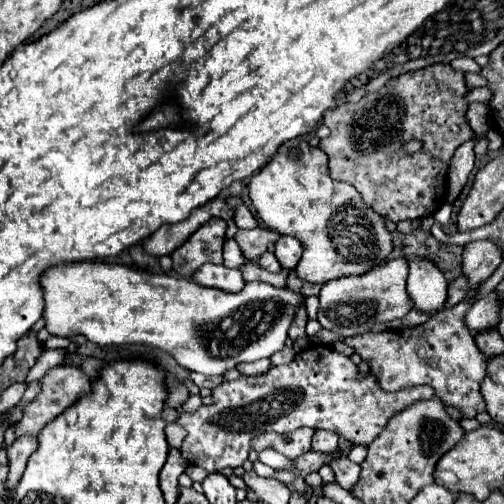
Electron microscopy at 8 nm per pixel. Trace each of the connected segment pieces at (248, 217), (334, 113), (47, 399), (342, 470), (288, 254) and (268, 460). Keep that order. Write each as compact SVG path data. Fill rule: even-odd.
M238 206L234 210L234 222L238 228L256 228L258 226L256 218L250 214L250 210L246 206Z
M434 64L424 70L390 78L382 90L366 94L356 104L344 104L324 112L322 122L330 128L330 136L320 140L320 148L330 158L330 176L352 184L360 192L364 204L374 208L378 214L390 218L392 222L432 216L446 200L448 166L456 148L472 138L472 130L468 128L464 118L468 108L464 100L466 92L468 90L464 86L464 72L452 70L450 64ZM408 136L420 138L424 146L416 154L398 156L398 146Z
M60 364L56 368L52 368L44 378L42 378L42 392L38 394L38 398L26 406L22 420L16 424L16 436L24 436L24 434L36 434L40 432L46 424L50 424L54 418L58 418L64 410L68 410L76 400L80 400L82 396L90 394L92 384L90 380L78 370L78 366L74 364Z
M336 458L336 460L332 460L330 466L336 474L336 482L346 490L352 490L356 486L356 482L360 480L360 470L362 470L360 464L354 464L346 458Z
M280 236L274 244L274 254L282 268L294 268L300 262L300 252L304 252L304 246L294 236Z
M270 448L260 454L260 462L268 464L272 468L278 468L278 470L292 470L294 468L294 460L288 460L286 456L282 456L278 452L272 452Z

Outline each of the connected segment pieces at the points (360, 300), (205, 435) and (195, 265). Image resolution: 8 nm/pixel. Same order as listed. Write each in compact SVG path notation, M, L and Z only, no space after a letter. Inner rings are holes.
M394 258L382 266L372 268L362 276L346 276L340 280L326 282L318 294L320 310L318 322L340 336L356 336L368 332L378 322L392 322L396 318L404 318L412 310L412 302L408 302L406 282L408 282L408 260Z
M312 344L300 354L294 356L290 364L284 366L270 366L266 374L260 376L242 376L234 382L222 382L220 388L214 388L214 404L200 406L196 412L182 412L176 418L176 424L182 426L188 434L182 442L182 456L186 462L204 468L206 472L218 472L224 468L238 468L248 460L250 454L250 440L264 432L292 432L296 428L308 426L314 430L332 430L340 438L352 444L370 444L386 426L392 414L400 412L408 404L424 398L432 398L434 388L428 386L412 386L396 392L386 392L380 388L378 378L372 372L360 374L358 366L344 354L338 354L334 348L326 344Z
M218 216L202 224L176 252L172 252L174 270L190 278L202 264L222 264L222 246L226 240L226 224Z

